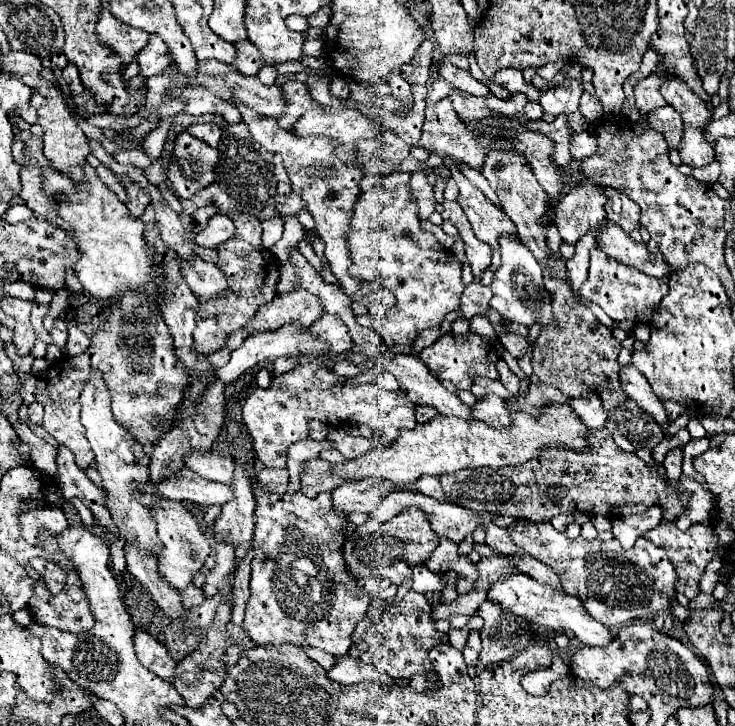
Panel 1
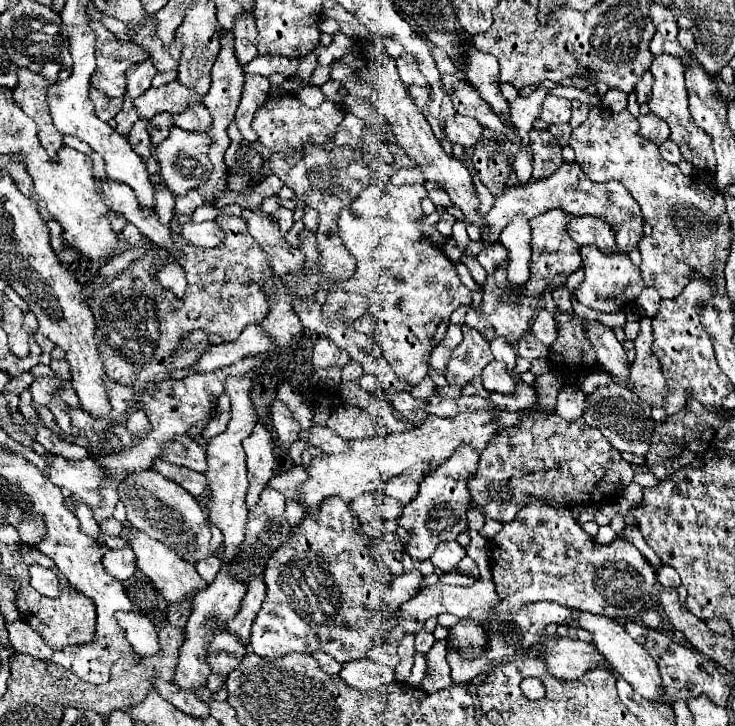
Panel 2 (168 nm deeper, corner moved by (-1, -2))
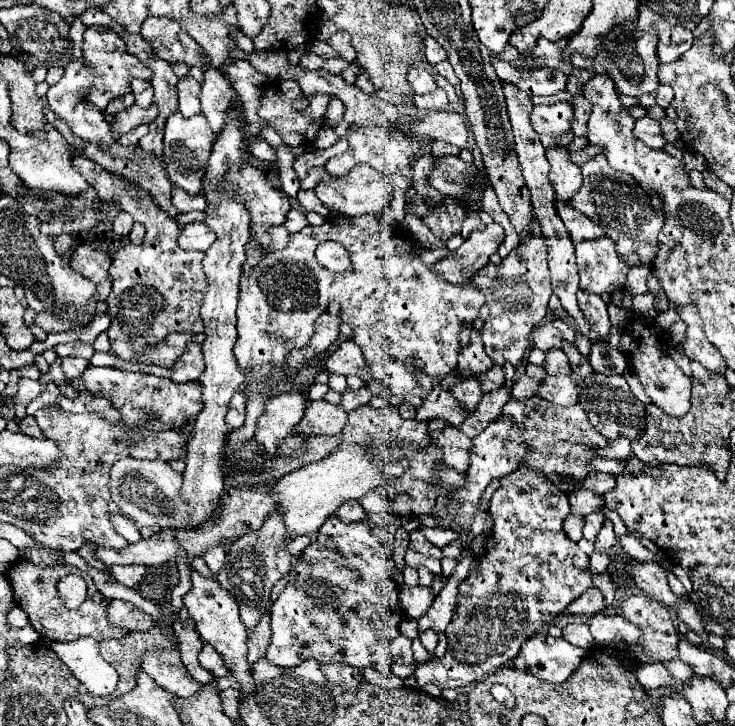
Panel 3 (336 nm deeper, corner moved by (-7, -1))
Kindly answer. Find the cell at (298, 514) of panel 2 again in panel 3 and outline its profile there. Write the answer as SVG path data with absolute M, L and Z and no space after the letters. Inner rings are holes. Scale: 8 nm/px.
M297 536L297 538L293 538L291 542L289 542L289 552L291 552L291 556L293 556L293 560L297 560L299 558L299 554L305 550L305 546L309 546L309 536Z

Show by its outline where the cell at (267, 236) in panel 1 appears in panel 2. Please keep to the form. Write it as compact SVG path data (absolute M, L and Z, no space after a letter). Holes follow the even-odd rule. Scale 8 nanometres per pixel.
M279 207L273 217L277 219L277 223L281 227L281 233L287 233L291 229L291 225L293 225L293 211L289 211L285 207Z

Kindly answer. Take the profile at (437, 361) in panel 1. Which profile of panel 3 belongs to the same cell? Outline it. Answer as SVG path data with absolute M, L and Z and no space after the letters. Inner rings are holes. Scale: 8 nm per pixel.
M471 328L471 340L469 346L463 346L459 350L459 358L457 358L457 370L461 372L461 376L465 378L475 378L485 374L489 368L493 366L491 358L487 358L485 350L483 350L483 342L481 342L481 332L477 328Z

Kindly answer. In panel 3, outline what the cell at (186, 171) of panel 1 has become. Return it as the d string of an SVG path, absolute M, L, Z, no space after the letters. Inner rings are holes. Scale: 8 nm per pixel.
M179 112L171 114L165 122L165 150L163 150L163 166L167 170L169 182L177 188L183 188L185 192L201 192L201 180L207 168L207 158L211 152L211 142L215 140L215 134L211 132L207 120L203 114L197 114L195 118L183 118Z

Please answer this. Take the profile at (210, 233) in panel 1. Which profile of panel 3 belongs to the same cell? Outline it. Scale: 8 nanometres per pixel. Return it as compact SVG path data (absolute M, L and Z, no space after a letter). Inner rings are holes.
M205 222L185 224L179 236L179 246L183 250L199 250L205 252L215 242L215 232Z

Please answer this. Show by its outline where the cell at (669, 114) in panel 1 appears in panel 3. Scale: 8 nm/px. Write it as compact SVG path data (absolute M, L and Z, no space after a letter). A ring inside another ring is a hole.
M645 116L645 118L637 120L633 132L635 132L635 136L637 136L639 140L643 140L643 142L645 142L647 146L651 146L651 148L663 148L663 146L667 144L667 140L665 140L665 136L663 136L663 132L661 132L659 122L653 120L651 116Z

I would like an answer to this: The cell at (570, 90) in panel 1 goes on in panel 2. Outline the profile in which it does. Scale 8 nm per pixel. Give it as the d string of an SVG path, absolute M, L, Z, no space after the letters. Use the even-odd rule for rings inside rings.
M547 95L545 97L545 103L543 103L543 113L541 113L541 119L545 123L567 123L571 119L571 101L569 99L561 99L561 97L553 97L553 95Z

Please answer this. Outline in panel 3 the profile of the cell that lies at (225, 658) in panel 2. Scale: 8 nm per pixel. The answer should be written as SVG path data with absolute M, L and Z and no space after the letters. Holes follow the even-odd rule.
M205 644L201 654L199 654L199 662L205 670L209 670L213 676L227 676L229 670L227 670L227 664L223 660L223 656L211 646L211 644Z

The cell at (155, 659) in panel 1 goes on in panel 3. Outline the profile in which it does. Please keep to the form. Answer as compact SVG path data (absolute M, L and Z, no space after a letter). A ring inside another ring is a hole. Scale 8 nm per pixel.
M123 600L109 602L109 618L111 622L115 622L121 628L127 628L129 632L149 632L155 628L155 622L149 614Z

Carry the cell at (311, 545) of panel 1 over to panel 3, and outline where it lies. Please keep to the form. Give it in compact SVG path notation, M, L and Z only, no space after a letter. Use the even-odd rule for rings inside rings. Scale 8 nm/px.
M331 516L317 538L301 552L297 564L287 574L289 582L279 598L271 606L271 644L265 658L283 668L299 666L301 662L315 658L317 662L343 662L351 668L371 666L383 674L391 672L391 640L399 636L399 624L403 612L399 608L399 584L389 572L391 548L385 546L371 530L367 522L343 522L339 516Z

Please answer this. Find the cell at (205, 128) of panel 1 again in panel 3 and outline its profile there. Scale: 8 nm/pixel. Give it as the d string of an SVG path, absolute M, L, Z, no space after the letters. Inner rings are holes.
M181 78L177 84L179 94L179 112L185 118L199 114L199 82L193 78Z

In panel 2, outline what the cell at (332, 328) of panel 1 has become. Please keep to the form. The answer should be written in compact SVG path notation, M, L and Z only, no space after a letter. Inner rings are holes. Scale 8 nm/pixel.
M319 337L313 347L313 359L311 359L315 369L327 369L327 367L345 367L349 363L349 355L341 349L331 339Z

